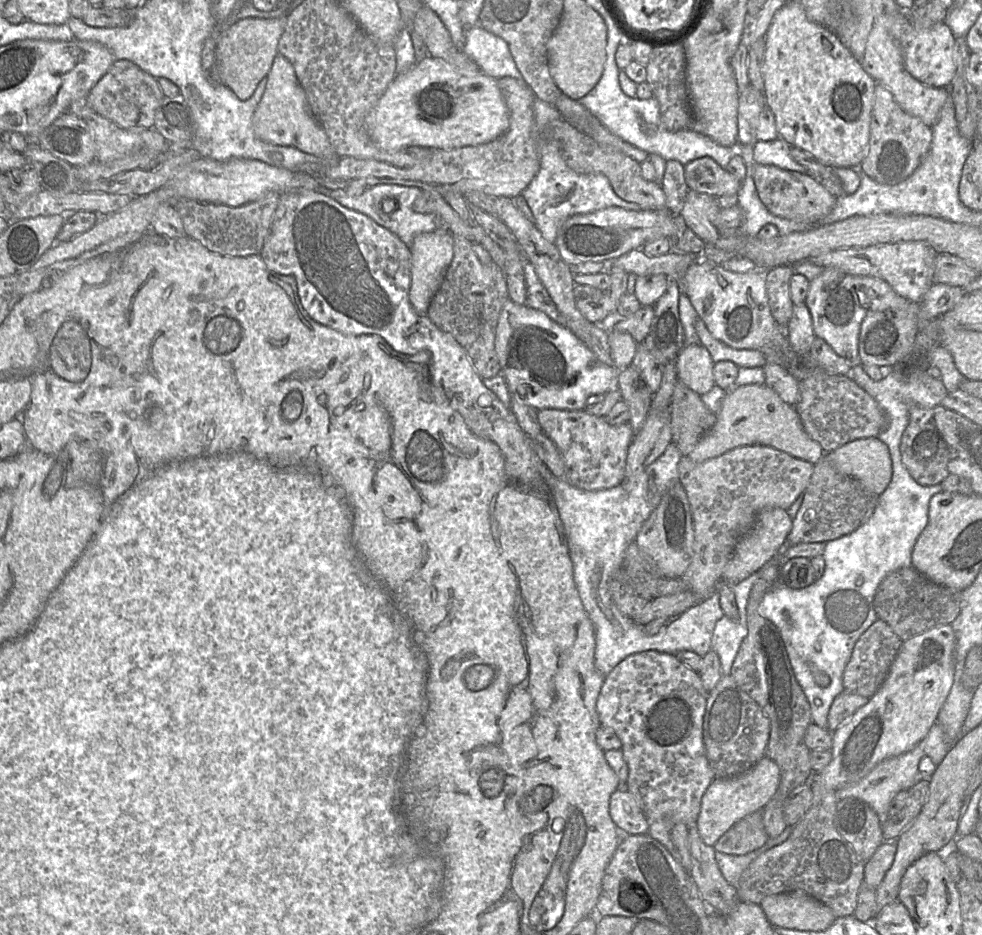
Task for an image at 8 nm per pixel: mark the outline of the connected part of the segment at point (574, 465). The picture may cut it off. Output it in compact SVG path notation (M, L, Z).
M546 408L537 411L546 436L560 451L566 465L566 479L572 486L596 491L619 485L625 475L629 446L635 436L629 423L611 425L604 417L587 411Z

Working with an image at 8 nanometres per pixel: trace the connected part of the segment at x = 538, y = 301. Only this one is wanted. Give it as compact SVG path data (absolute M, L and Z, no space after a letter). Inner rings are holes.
M524 258L524 277L526 283L526 305L544 312L556 323L566 326L567 323L553 302L546 288L534 271L533 266Z

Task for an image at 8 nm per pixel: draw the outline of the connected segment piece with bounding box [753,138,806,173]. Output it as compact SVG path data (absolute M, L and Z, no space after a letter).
M781 138L772 141L757 141L753 145L753 161L756 164L772 165L783 170L806 173L806 168L789 155L790 146Z

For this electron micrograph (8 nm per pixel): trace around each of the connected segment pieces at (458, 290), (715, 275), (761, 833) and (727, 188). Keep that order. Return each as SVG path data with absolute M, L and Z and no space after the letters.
M454 235L454 256L426 315L441 330L451 334L467 353L482 379L500 374L495 336L502 308L509 299L504 273L493 261L484 264L473 250L473 241Z
M697 260L682 276L680 285L716 339L735 349L760 350L769 343L782 343L787 335L770 312L765 273L761 269L731 272L713 262Z
M758 810L734 824L718 839L713 848L720 853L745 855L764 846L768 839L763 812Z
M708 157L695 159L685 164L684 176L689 190L715 198L737 195L742 185L742 182Z

